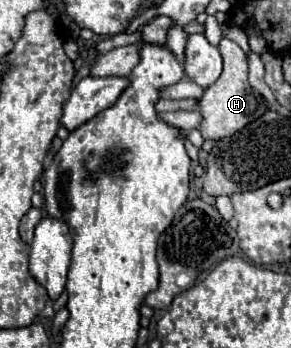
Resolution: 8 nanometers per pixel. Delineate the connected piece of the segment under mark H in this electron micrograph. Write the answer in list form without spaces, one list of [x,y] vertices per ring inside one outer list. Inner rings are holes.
[[[223,37],[219,43],[219,51],[223,57],[223,73],[203,93],[203,97],[199,99],[199,107],[197,107],[197,111],[203,115],[199,131],[205,139],[231,137],[239,129],[243,129],[245,125],[255,121],[255,117],[261,117],[267,111],[263,97],[259,97],[259,93],[255,93],[255,89],[251,89],[251,85],[247,81],[247,55],[241,51],[241,47],[235,41]]]

